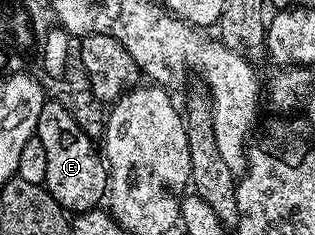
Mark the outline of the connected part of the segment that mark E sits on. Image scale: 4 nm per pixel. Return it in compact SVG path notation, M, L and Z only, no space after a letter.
M46 99L39 114L35 135L43 142L47 153L47 174L44 180L45 189L59 202L66 213L80 214L94 211L97 204L106 199L109 187L110 169L102 153L95 145L94 137L88 136L71 113L57 100Z

